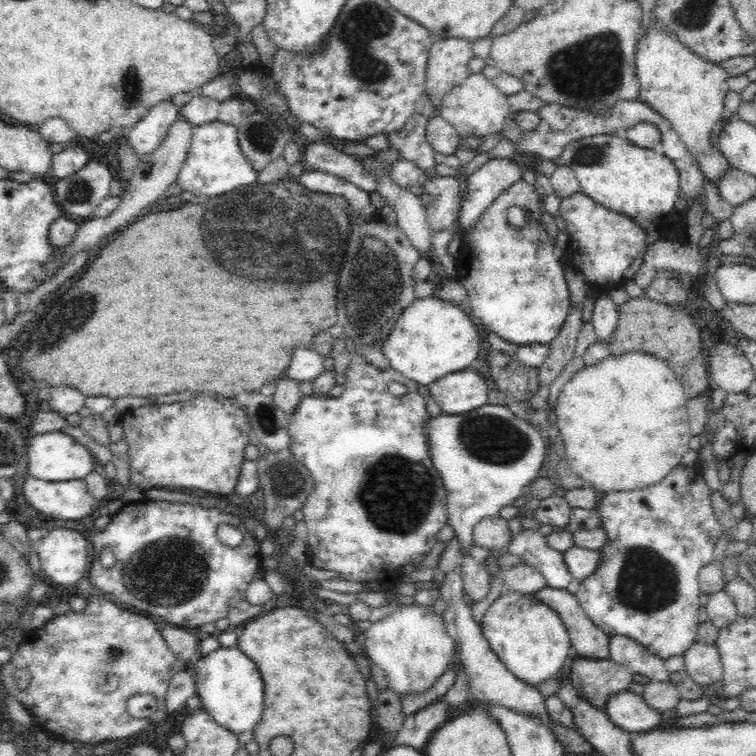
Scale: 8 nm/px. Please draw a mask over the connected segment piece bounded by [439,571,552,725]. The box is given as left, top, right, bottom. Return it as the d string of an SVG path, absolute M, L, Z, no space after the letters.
M448 571L443 577L446 580L439 590L440 598L444 599L446 608L442 616L444 617L446 632L450 635L450 638L460 644L460 662L463 664L469 678L469 700L499 704L528 716L539 716L548 725L552 724L548 718L548 713L546 713L545 698L540 691L536 687L520 681L514 676L514 673L510 673L504 663L490 649L490 645L483 635L481 625L478 625L472 619L470 607L463 600L463 581L460 573L458 571Z

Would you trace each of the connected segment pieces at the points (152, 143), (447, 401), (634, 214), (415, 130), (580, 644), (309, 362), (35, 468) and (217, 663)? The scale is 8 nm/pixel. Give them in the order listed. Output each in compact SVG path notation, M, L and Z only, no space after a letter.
M172 100L160 102L130 127L127 142L140 156L151 153L164 140L178 117L179 108Z
M458 370L434 380L428 385L429 394L442 412L464 414L488 400L484 378L474 370Z
M596 135L567 144L560 156L562 164L570 167L580 183L581 192L592 201L617 213L628 215L631 219L652 222L672 210L681 192L679 176L674 163L662 152L634 146L625 135Z
M414 113L406 126L398 132L387 135L390 149L396 149L400 159L414 163L418 168L434 173L437 169L432 147L426 142L426 124L429 118L421 113Z
M545 587L534 594L539 602L560 615L569 634L571 648L580 657L607 658L609 656L608 640L610 636L588 618L575 596L570 594L567 589L557 590Z
M296 346L290 362L285 370L285 375L304 382L313 381L318 374L324 371L323 356L308 346Z
M60 431L32 435L29 438L23 459L28 461L28 475L43 482L83 480L94 471L97 463L91 451L88 451L82 444L76 442L72 436Z
M237 646L218 647L207 656L197 656L191 663L197 696L218 726L234 735L253 731L263 713L264 687L258 667Z

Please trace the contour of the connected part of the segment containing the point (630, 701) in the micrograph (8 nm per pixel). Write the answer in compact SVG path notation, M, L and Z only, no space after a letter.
M622 690L608 696L604 712L610 721L633 735L653 731L662 722L662 713L648 707L642 695Z

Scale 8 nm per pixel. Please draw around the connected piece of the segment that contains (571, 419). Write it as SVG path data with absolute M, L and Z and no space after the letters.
M630 352L630 354L622 354L622 356L607 356L596 364L584 365L563 385L554 410L560 438L563 439L565 445L565 461L576 475L588 482L593 489L598 489L603 493L630 491L658 484L678 464L681 464L684 454L689 450L688 442L693 436L686 404L689 399L690 396L684 394L684 388L680 386L678 378L674 376L674 372L662 360L658 360L658 358L650 356L650 354L644 354L644 352Z

